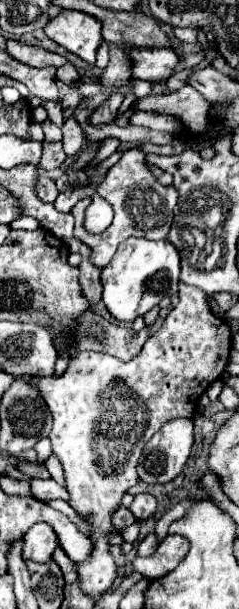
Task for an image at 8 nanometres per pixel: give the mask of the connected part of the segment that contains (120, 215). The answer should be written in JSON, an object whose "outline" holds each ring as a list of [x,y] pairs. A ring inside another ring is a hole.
{"outline":[[[130,149],[124,157],[108,171],[106,181],[98,187],[98,195],[106,199],[114,209],[114,221],[104,233],[88,233],[84,229],[84,211],[90,205],[90,199],[82,199],[72,207],[72,215],[76,219],[74,237],[86,243],[92,249],[92,263],[96,267],[106,267],[114,257],[118,245],[128,237],[146,237],[146,239],[166,239],[170,225],[172,225],[172,211],[178,201],[178,191],[170,185],[164,187],[156,181],[156,177],[148,171],[144,153],[138,149]]]}

